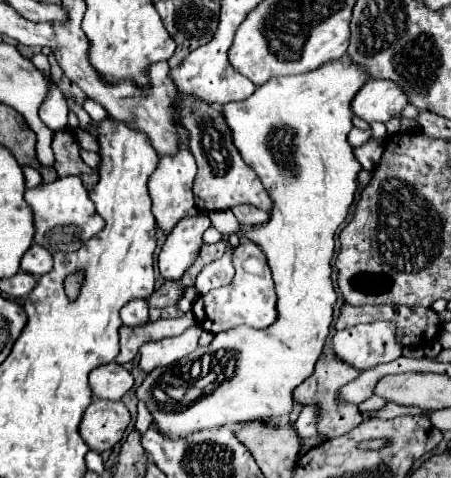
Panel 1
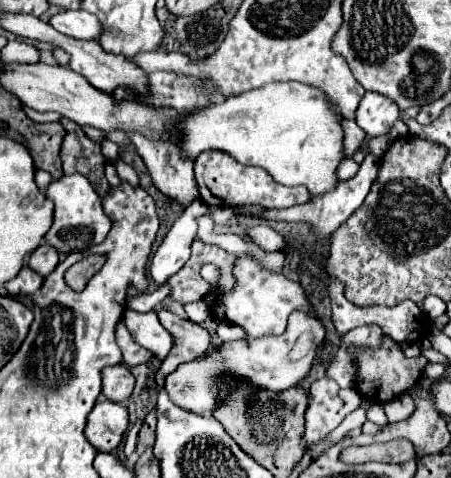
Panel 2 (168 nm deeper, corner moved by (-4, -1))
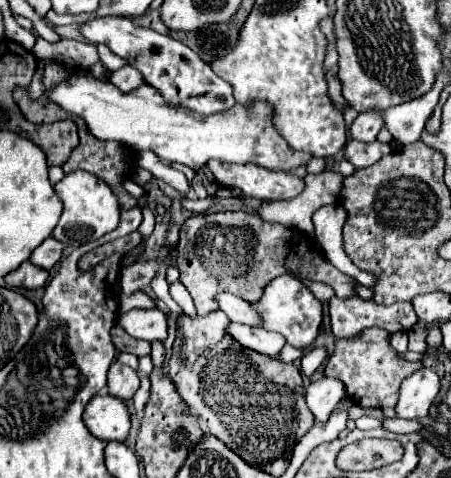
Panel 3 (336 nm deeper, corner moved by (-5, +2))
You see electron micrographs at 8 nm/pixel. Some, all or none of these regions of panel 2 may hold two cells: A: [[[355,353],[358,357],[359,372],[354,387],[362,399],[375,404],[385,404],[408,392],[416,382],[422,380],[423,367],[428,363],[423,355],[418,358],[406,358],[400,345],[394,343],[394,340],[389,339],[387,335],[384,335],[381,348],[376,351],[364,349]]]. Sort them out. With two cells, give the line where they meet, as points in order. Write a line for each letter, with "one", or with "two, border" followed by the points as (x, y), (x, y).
A: one

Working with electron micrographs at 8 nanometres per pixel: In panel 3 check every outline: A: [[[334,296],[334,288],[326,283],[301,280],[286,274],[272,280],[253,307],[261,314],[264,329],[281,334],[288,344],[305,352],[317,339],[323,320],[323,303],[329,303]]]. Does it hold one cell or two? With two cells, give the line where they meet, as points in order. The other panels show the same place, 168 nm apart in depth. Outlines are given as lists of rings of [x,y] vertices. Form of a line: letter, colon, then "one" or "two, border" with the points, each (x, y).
A: two, border (303, 280), (309, 290), (322, 304)

